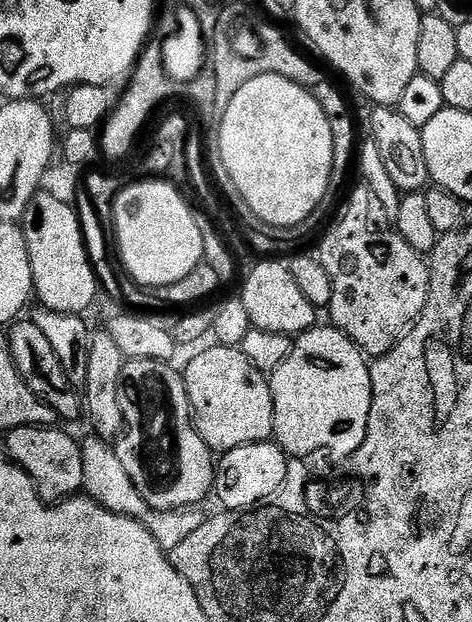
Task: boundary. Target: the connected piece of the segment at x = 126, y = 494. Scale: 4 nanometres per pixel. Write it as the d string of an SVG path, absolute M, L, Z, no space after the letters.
M98 438L83 440L81 444L81 466L85 466L83 475L82 491L92 500L96 500L105 510L109 510L118 516L128 516L134 520L139 520L147 525L147 529L153 533L159 541L161 547L170 550L181 546L197 526L201 526L205 519L204 513L199 513L198 507L178 508L172 512L156 512L141 498L137 486L133 486L133 478L125 474L125 466L121 466L118 451L108 441Z

